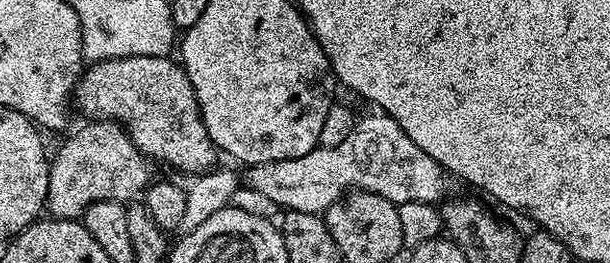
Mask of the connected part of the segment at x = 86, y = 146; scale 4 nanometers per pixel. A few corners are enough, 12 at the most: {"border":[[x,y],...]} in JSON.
{"border":[[84,122],[50,160],[46,210],[79,219],[148,186],[127,128]]}

